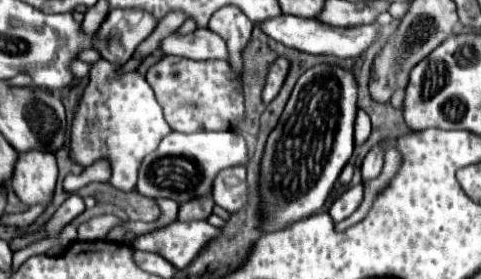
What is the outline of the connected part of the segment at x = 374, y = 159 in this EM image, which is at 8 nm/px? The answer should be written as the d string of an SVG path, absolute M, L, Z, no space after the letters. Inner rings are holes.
M375 145L363 159L363 165L361 165L361 173L363 173L363 179L373 179L381 173L381 145Z

